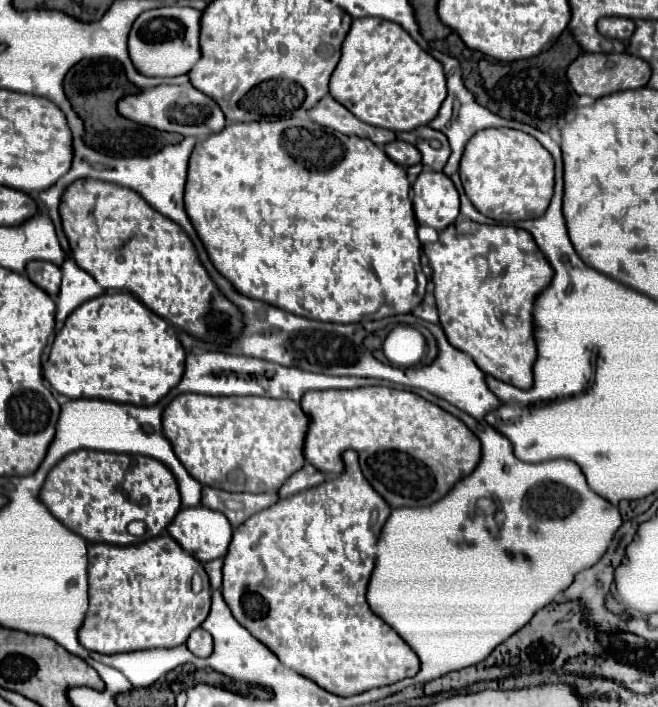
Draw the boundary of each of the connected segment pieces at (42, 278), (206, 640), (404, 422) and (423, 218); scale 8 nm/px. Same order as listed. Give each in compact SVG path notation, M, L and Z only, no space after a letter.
M31 261L27 265L27 277L47 291L53 299L59 295L61 289L61 269L47 261Z
M199 627L199 629L195 629L195 631L191 633L191 637L187 639L187 647L189 647L189 651L195 653L197 657L207 657L207 655L211 655L211 651L213 651L213 639L211 639L211 635L209 635L207 631L203 631L203 629Z
M391 387L307 391L301 407L311 421L305 441L307 461L323 473L339 475L345 469L343 451L355 449L363 475L391 507L437 503L481 459L481 443L463 421L411 391Z
M425 169L413 185L413 209L419 225L443 231L459 215L459 193L447 175Z

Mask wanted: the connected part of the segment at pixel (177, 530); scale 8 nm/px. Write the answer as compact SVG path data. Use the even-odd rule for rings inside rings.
M183 507L175 515L175 519L167 527L167 531L195 559L197 557L217 557L217 559L225 557L227 547L233 537L233 527L231 527L231 523L227 523L227 517L219 515L219 511L207 511L207 507Z

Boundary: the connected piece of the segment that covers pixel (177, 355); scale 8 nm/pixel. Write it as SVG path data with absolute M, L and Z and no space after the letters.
M103 293L81 307L77 307L57 333L49 359L45 363L45 379L61 395L69 399L89 397L107 399L115 403L155 405L161 401L183 377L185 371L185 349L175 329L159 315L149 311L131 293Z

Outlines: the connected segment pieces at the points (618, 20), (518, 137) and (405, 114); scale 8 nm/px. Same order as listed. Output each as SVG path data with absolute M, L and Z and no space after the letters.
M603 17L597 21L597 31L611 39L629 41L629 37L635 31L635 23L625 17Z
M483 129L477 131L461 159L461 181L471 203L485 217L497 221L521 221L541 217L553 195L553 157L529 133L517 129Z
M365 17L351 23L329 93L361 121L391 131L411 131L435 119L447 97L447 81L443 65L423 51L403 27L387 19Z

